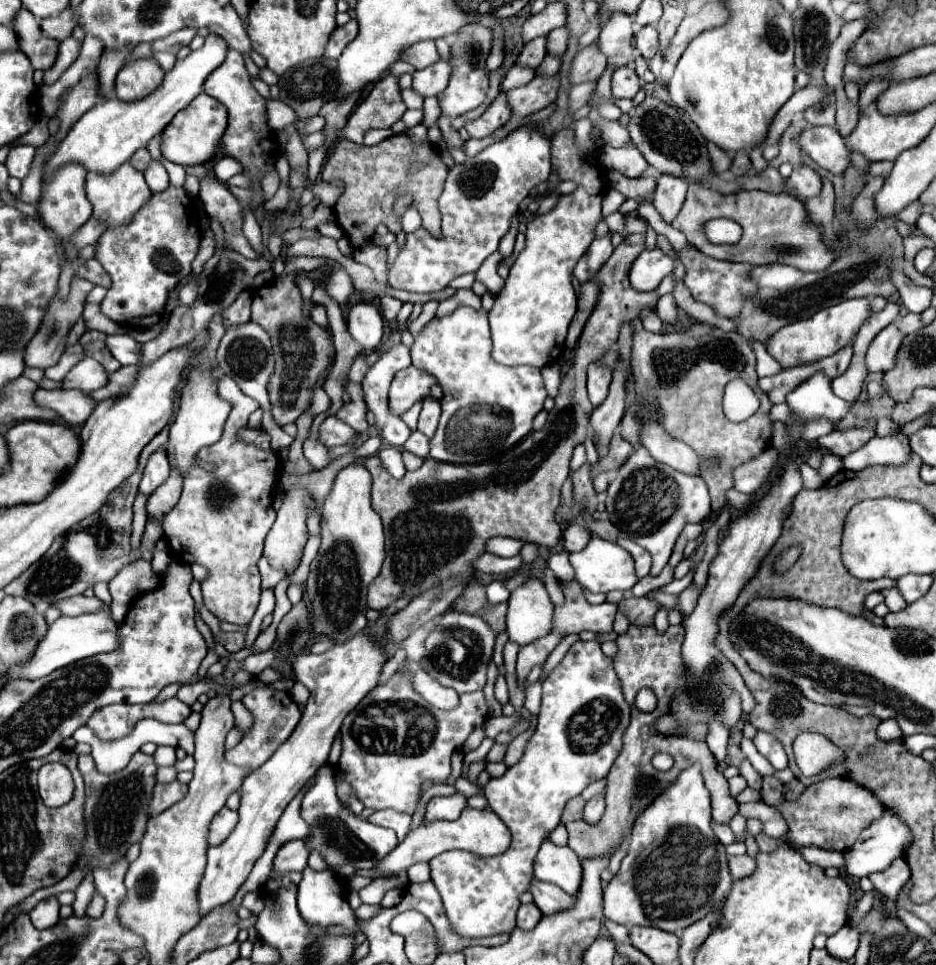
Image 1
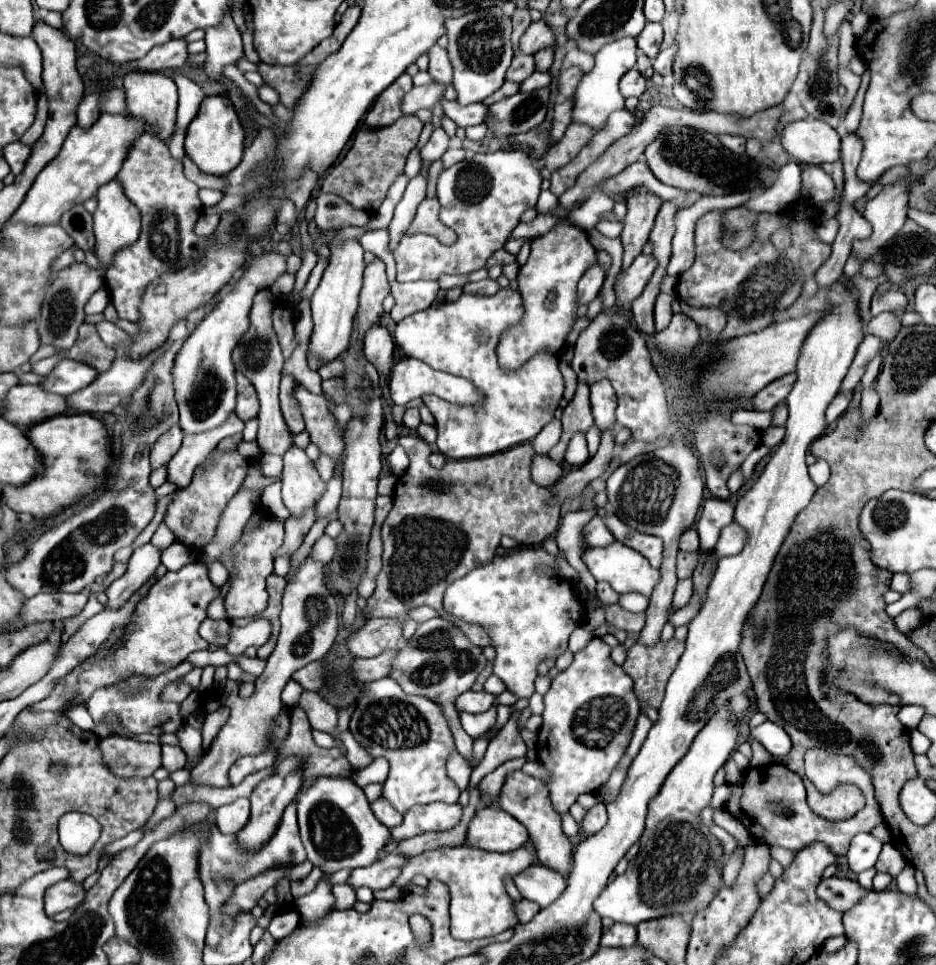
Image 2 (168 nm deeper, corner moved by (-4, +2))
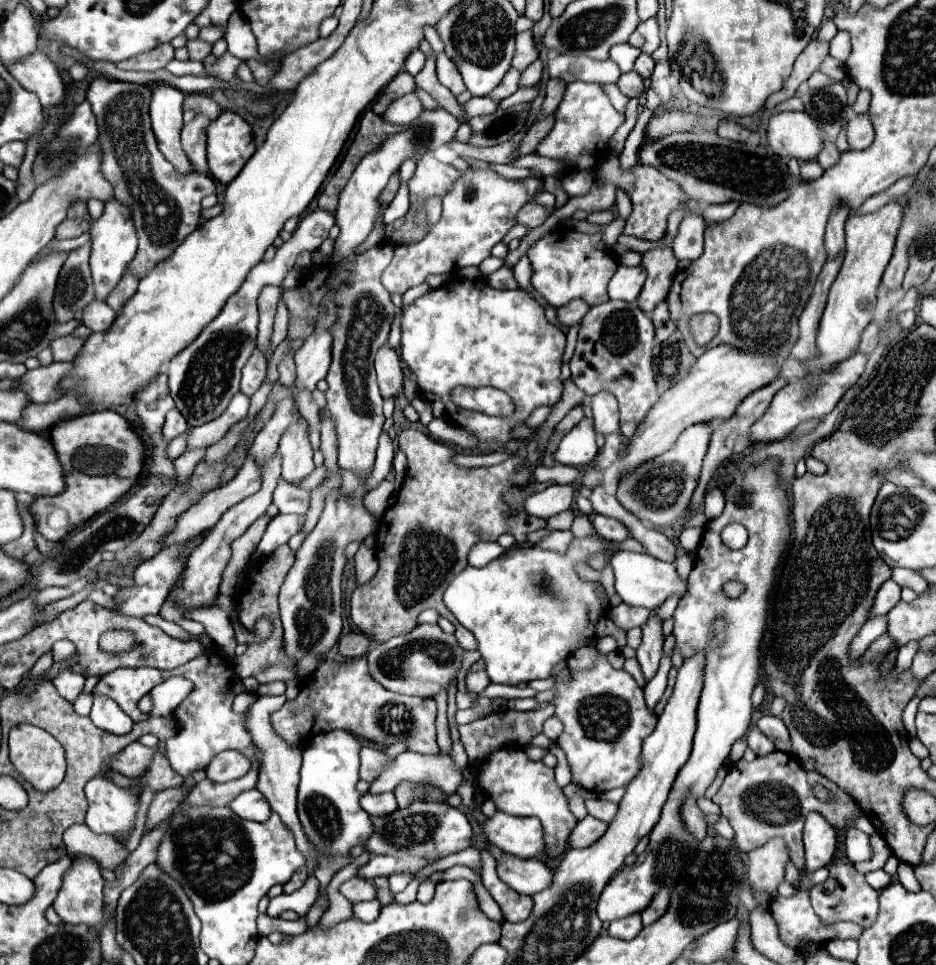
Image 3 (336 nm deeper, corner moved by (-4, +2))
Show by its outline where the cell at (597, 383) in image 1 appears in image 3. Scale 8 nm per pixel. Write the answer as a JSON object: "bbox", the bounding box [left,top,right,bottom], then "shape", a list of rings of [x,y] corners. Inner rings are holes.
{"bbox":[591,392,619,436],"shape":[[[599,392],[591,398],[593,418],[595,418],[595,432],[607,436],[619,432],[619,410],[617,400],[609,392]]]}

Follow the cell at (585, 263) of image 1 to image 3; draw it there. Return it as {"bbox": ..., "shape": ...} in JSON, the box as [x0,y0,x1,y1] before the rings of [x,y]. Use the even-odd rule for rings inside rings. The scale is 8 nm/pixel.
{"bbox":[557,300,589,328],"shape":[[[571,300],[567,306],[557,308],[557,320],[565,328],[571,328],[573,324],[581,322],[581,318],[587,314],[587,310],[589,310],[587,302],[583,302],[583,300]]]}

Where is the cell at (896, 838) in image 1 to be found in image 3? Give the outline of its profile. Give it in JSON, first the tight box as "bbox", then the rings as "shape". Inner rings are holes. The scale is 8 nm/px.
{"bbox":[845,828,871,862],"shape":[[[849,828],[847,836],[845,836],[845,844],[847,844],[847,856],[851,862],[863,862],[871,858],[871,844],[869,844],[869,836],[857,828]]]}

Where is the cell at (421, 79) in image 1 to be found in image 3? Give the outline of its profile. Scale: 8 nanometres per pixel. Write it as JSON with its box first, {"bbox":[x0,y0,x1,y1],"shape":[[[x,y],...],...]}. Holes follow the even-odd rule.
{"bbox":[383,92,423,126],"shape":[[[415,92],[397,98],[395,102],[391,102],[387,106],[387,112],[383,112],[383,120],[387,120],[389,124],[397,124],[397,126],[407,126],[413,120],[417,120],[417,116],[423,112],[423,106],[419,102],[419,98],[415,96]]]}

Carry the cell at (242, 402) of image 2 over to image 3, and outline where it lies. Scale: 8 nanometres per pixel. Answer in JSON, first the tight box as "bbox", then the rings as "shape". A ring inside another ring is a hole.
{"bbox":[241,350,267,396],"shape":[[[255,350],[243,368],[241,392],[247,396],[253,396],[257,392],[257,388],[261,386],[261,382],[265,380],[265,376],[267,376],[267,360],[265,360],[263,352]]]}

